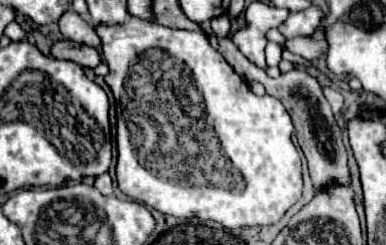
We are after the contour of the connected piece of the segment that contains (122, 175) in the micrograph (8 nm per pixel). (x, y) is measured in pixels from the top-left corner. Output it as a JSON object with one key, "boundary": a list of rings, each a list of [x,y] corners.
{"boundary":[[[129,17],[129,21],[121,25],[97,25],[95,27],[97,35],[101,37],[103,43],[103,59],[109,65],[109,73],[105,77],[105,83],[111,87],[113,95],[121,91],[127,71],[131,65],[131,57],[135,57],[141,51],[147,49],[165,49],[183,63],[189,65],[189,69],[195,75],[195,85],[199,93],[205,99],[205,109],[209,111],[209,121],[213,123],[215,135],[219,137],[221,143],[221,153],[227,157],[227,165],[223,167],[213,167],[207,169],[207,173],[197,173],[195,177],[187,173],[185,163],[179,161],[179,149],[169,147],[169,145],[157,145],[157,141],[147,141],[147,137],[129,137],[117,135],[117,185],[119,189],[131,197],[137,203],[145,203],[159,213],[173,215],[173,217],[199,217],[199,219],[211,219],[217,221],[219,225],[227,229],[237,229],[237,227],[253,227],[253,225],[273,225],[277,223],[285,211],[301,197],[303,191],[303,179],[301,179],[301,157],[291,141],[293,135],[293,123],[281,101],[277,101],[271,95],[257,97],[251,93],[249,85],[233,71],[233,67],[225,61],[225,57],[211,47],[209,39],[205,33],[199,31],[181,31],[181,29],[169,29],[161,27],[153,21],[139,19],[139,17]]]}

